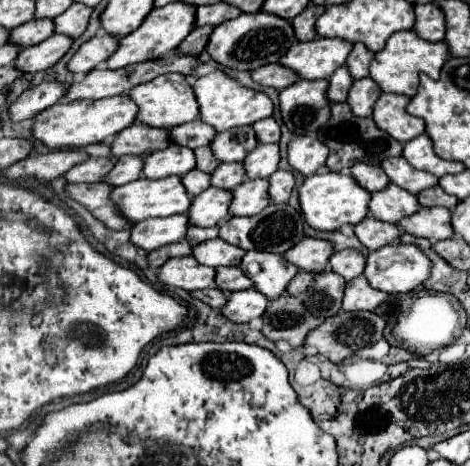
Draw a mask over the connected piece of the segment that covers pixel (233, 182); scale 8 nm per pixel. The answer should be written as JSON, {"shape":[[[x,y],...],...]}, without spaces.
{"shape":[[[221,163],[213,175],[211,175],[211,185],[221,187],[221,189],[233,189],[245,181],[245,167],[243,163]]]}

